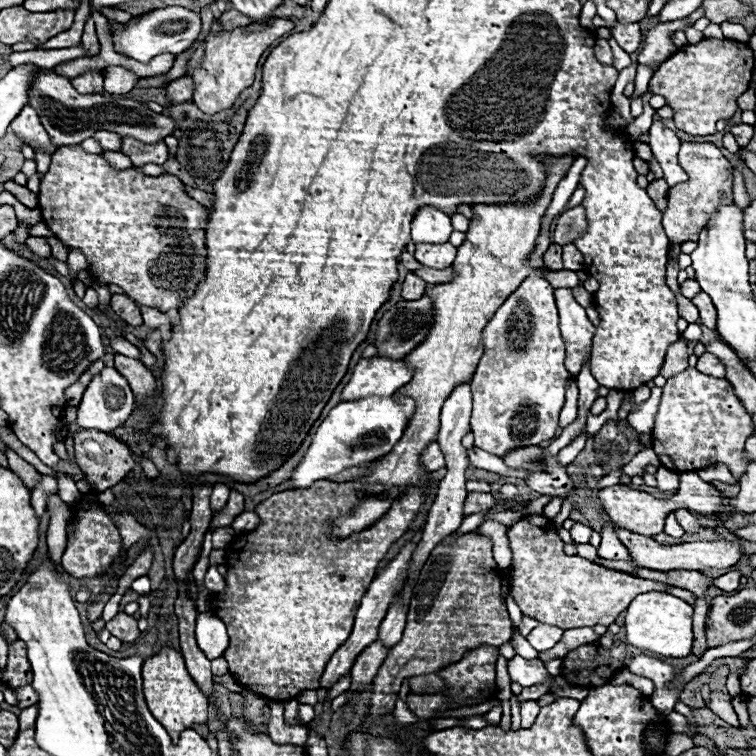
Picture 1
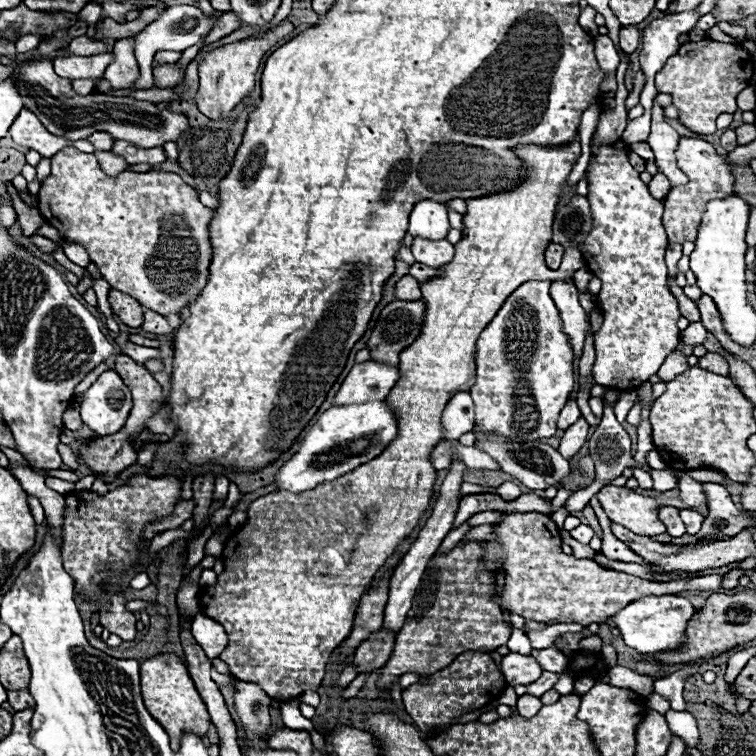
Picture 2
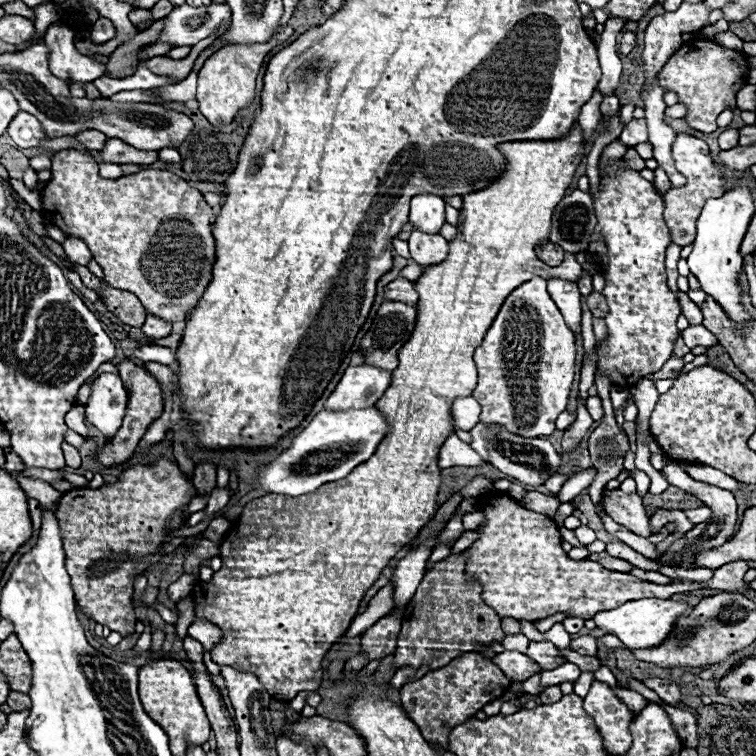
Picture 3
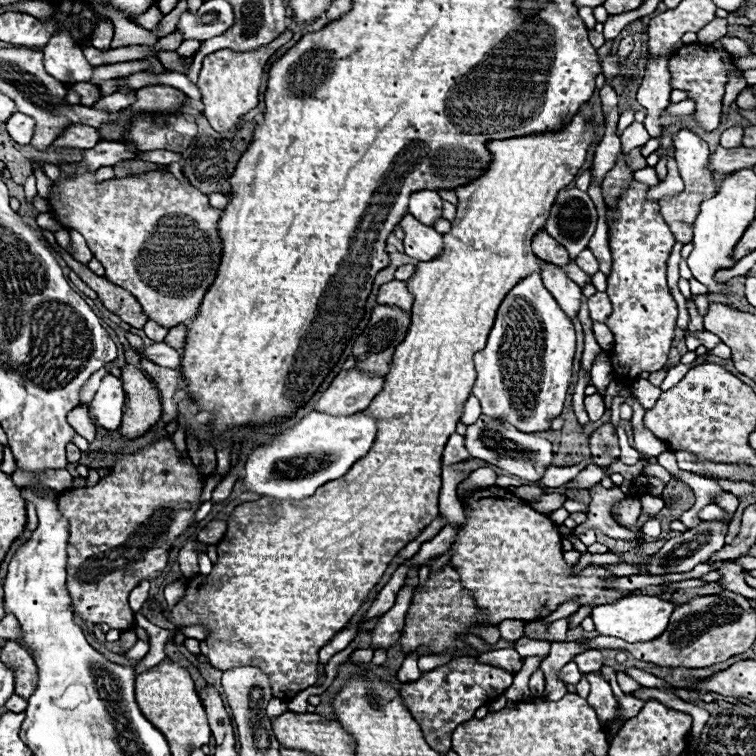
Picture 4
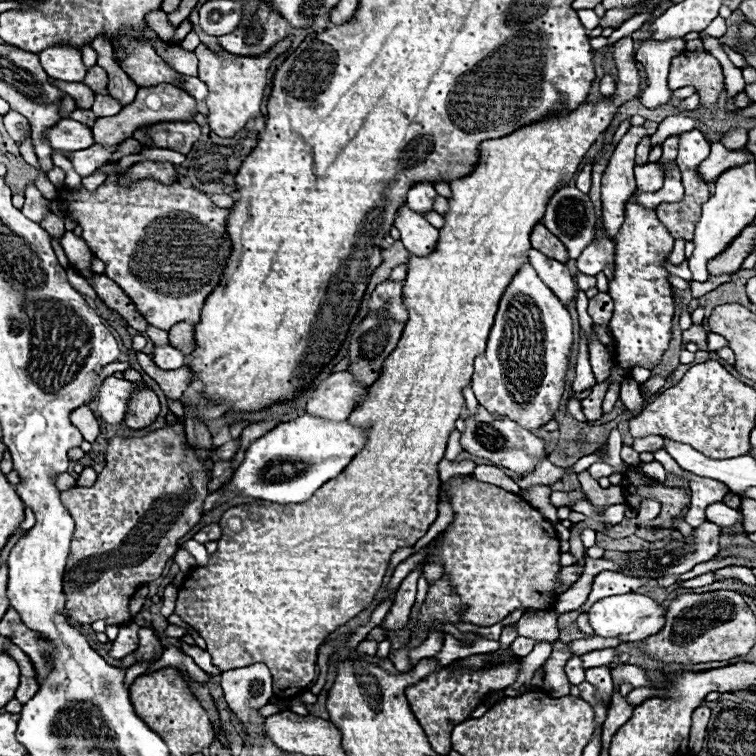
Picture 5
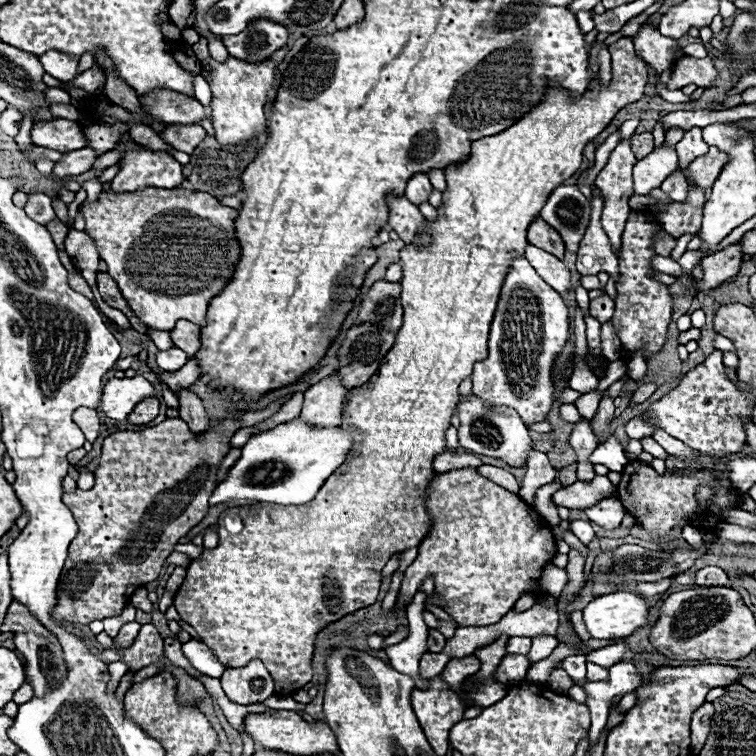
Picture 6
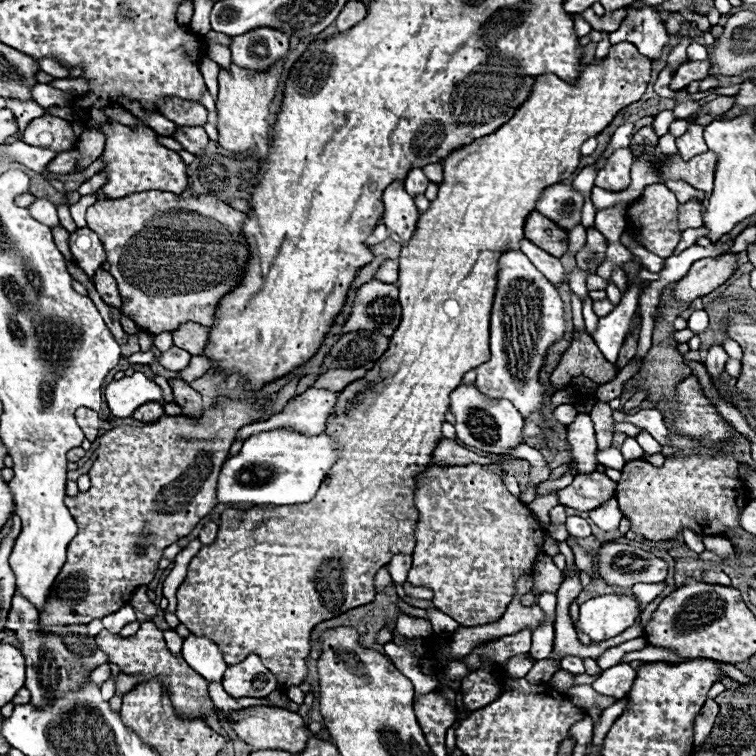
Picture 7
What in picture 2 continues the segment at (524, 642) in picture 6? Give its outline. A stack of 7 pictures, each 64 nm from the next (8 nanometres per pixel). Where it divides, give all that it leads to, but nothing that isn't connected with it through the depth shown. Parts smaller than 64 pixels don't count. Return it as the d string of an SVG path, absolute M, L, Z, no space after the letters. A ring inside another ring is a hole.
M550 646L550 648L532 648L532 656L538 660L538 664L544 668L544 670L550 670L550 672L560 672L566 668L568 664L568 658L556 650L556 646Z

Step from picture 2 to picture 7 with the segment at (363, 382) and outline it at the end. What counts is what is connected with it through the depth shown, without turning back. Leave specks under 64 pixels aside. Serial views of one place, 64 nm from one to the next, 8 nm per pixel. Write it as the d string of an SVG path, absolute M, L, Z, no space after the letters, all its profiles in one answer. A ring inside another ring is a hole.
M308 388L306 392L292 398L278 414L270 416L268 420L244 426L238 432L238 438L244 440L252 434L260 434L260 432L276 430L276 428L288 428L304 436L322 434L334 404L336 404L336 392Z

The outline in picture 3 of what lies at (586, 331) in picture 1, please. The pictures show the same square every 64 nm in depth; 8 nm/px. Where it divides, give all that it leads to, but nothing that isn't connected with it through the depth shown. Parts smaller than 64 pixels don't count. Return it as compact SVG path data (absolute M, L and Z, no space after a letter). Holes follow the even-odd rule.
M548 278L548 292L552 294L552 300L564 314L564 320L568 326L578 332L580 330L580 318L582 318L582 308L580 308L580 290L574 282L562 280L562 278Z

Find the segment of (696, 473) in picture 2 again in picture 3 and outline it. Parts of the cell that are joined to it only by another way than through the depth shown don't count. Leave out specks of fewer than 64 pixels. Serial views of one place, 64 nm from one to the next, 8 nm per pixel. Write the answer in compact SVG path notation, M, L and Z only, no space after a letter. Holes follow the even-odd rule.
M692 465L686 473L694 480L706 482L719 488L736 492L741 483L724 474L722 471L706 465Z

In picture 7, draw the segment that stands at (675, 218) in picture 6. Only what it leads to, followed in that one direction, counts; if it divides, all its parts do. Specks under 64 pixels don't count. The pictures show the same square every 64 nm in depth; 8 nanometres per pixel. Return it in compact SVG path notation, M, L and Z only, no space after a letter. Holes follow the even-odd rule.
M686 202L680 204L680 230L700 228L702 222L702 206L700 202Z

